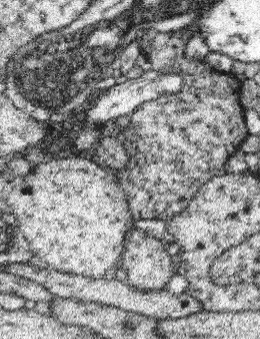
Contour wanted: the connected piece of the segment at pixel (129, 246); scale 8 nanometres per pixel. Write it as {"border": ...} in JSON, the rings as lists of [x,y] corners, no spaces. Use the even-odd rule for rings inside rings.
{"border":[[[131,228],[125,241],[120,265],[126,270],[127,283],[138,291],[164,290],[169,279],[176,273],[170,254],[164,248],[165,242],[158,240],[140,228]]]}

